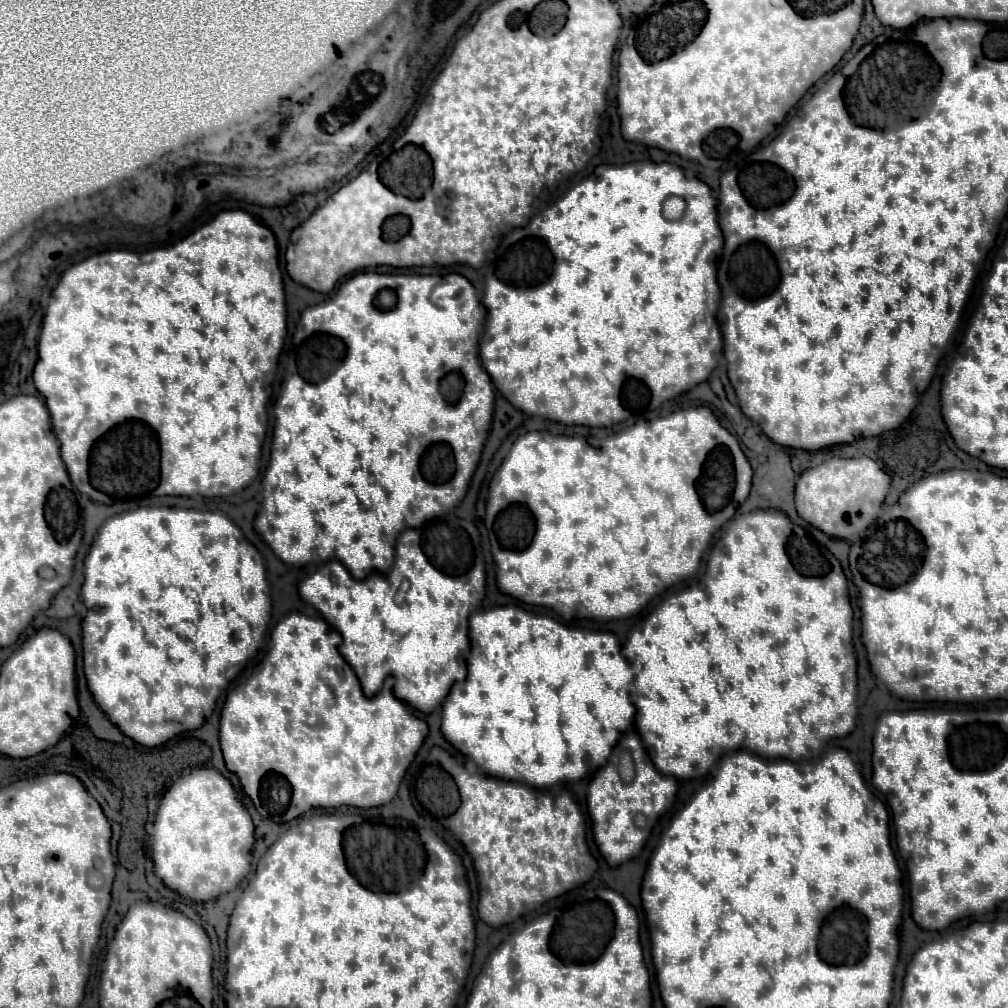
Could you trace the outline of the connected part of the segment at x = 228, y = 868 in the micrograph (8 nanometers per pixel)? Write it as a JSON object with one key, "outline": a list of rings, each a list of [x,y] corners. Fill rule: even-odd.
{"outline":[[[199,767],[169,786],[153,825],[153,863],[159,879],[195,901],[209,901],[233,891],[251,869],[255,825],[227,777],[213,767]]]}

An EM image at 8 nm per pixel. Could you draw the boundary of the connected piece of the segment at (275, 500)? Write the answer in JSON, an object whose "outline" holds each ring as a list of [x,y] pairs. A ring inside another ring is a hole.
{"outline":[[[357,273],[353,275],[349,281],[345,281],[339,291],[335,293],[335,297],[331,297],[329,301],[323,301],[319,305],[313,305],[313,307],[307,307],[301,315],[301,321],[299,321],[299,327],[293,335],[293,363],[295,363],[295,369],[287,375],[287,379],[283,381],[283,387],[281,387],[281,397],[277,399],[275,403],[275,417],[277,417],[277,425],[275,425],[275,431],[273,431],[273,445],[271,445],[271,461],[269,461],[269,469],[263,477],[263,495],[265,495],[265,505],[263,505],[263,513],[257,517],[255,521],[255,527],[258,533],[261,535],[264,541],[267,541],[271,545],[271,549],[277,553],[277,557],[289,565],[305,565],[309,561],[329,561],[329,559],[339,559],[349,571],[351,575],[355,575],[355,579],[365,579],[367,575],[379,571],[387,571],[391,565],[393,565],[393,557],[395,557],[395,539],[397,535],[407,529],[407,527],[421,527],[423,521],[429,521],[433,517],[439,517],[443,513],[447,513],[455,503],[459,503],[463,497],[465,497],[465,491],[469,487],[469,481],[473,477],[473,471],[477,469],[477,463],[479,463],[479,457],[481,457],[481,451],[483,451],[483,443],[487,439],[487,433],[489,433],[489,427],[491,427],[491,419],[493,419],[493,403],[495,403],[495,393],[493,393],[493,383],[491,383],[491,377],[489,373],[483,369],[481,361],[479,361],[479,333],[481,333],[481,327],[483,327],[483,321],[485,321],[485,307],[481,307],[479,299],[477,299],[477,293],[475,293],[475,287],[471,285],[471,281],[459,273],[449,273],[449,275],[403,275],[403,273]],[[449,373],[459,373],[461,381],[457,381],[455,385],[449,385],[449,391],[443,389],[445,385],[445,377]],[[297,377],[303,379],[303,387],[297,387],[295,379]]]}

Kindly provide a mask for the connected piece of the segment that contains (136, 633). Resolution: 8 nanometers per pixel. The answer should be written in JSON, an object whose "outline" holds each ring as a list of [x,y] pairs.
{"outline":[[[139,507],[135,511],[119,513],[107,519],[95,537],[93,547],[89,549],[89,555],[85,557],[85,583],[81,587],[81,593],[83,593],[83,603],[88,609],[82,622],[82,644],[85,677],[89,681],[89,691],[93,693],[99,707],[107,711],[109,719],[127,737],[135,739],[145,747],[157,747],[183,731],[193,731],[201,727],[209,719],[221,691],[241,674],[247,659],[253,655],[257,647],[257,633],[259,633],[259,643],[263,641],[269,625],[269,617],[271,617],[271,599],[269,599],[269,585],[265,577],[263,557],[223,511],[197,511],[197,509],[179,509],[179,507]]]}

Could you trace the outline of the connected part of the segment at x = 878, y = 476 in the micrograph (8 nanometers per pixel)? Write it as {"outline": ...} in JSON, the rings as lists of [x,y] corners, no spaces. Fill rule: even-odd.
{"outline":[[[831,457],[821,465],[807,469],[795,485],[797,513],[823,533],[839,539],[853,539],[863,533],[883,507],[885,495],[891,487],[891,475],[869,457]]]}

